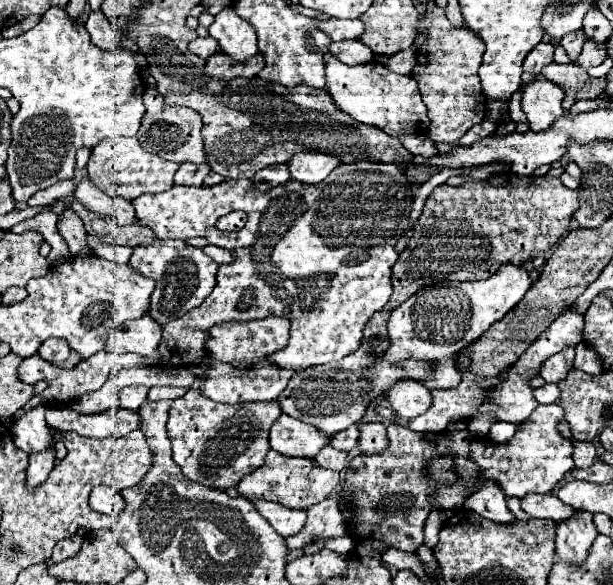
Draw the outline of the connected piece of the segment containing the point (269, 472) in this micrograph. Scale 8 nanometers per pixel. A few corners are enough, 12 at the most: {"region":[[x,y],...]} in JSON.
{"region":[[269,450],[237,490],[307,510],[339,484],[315,460]]}

